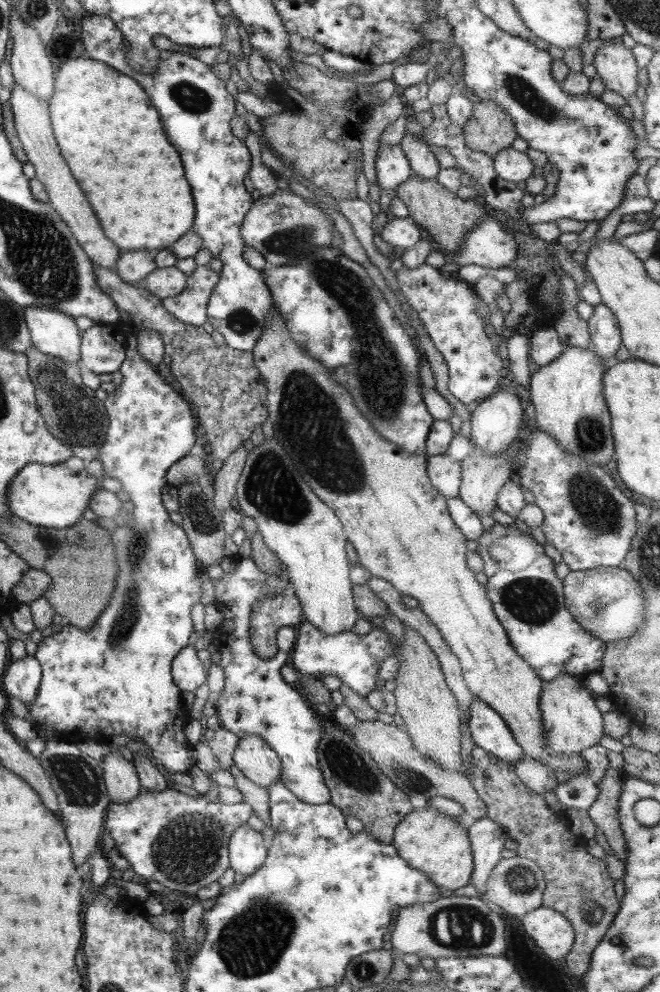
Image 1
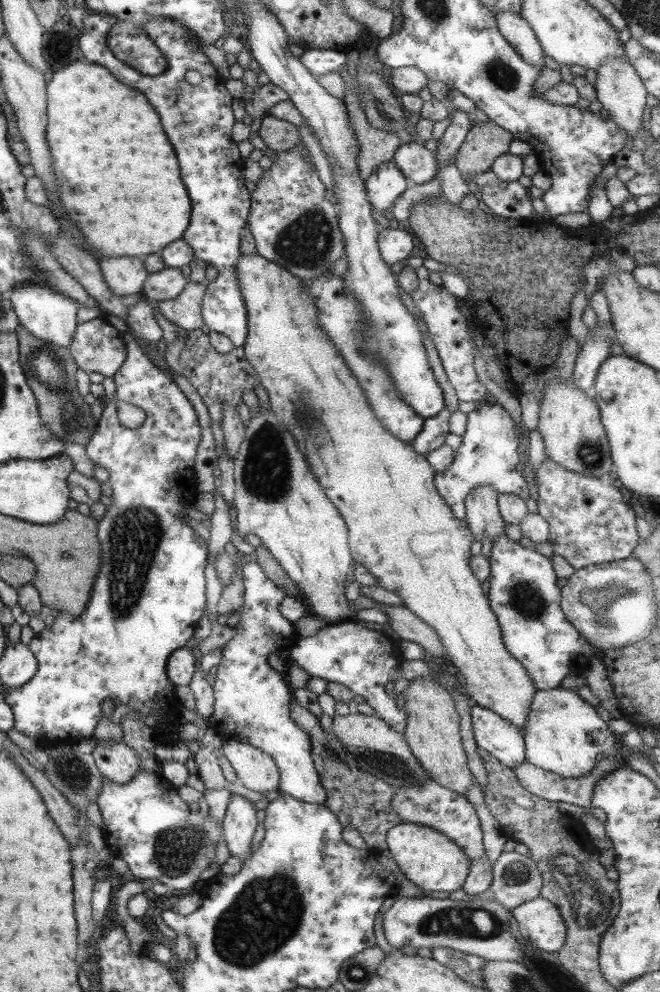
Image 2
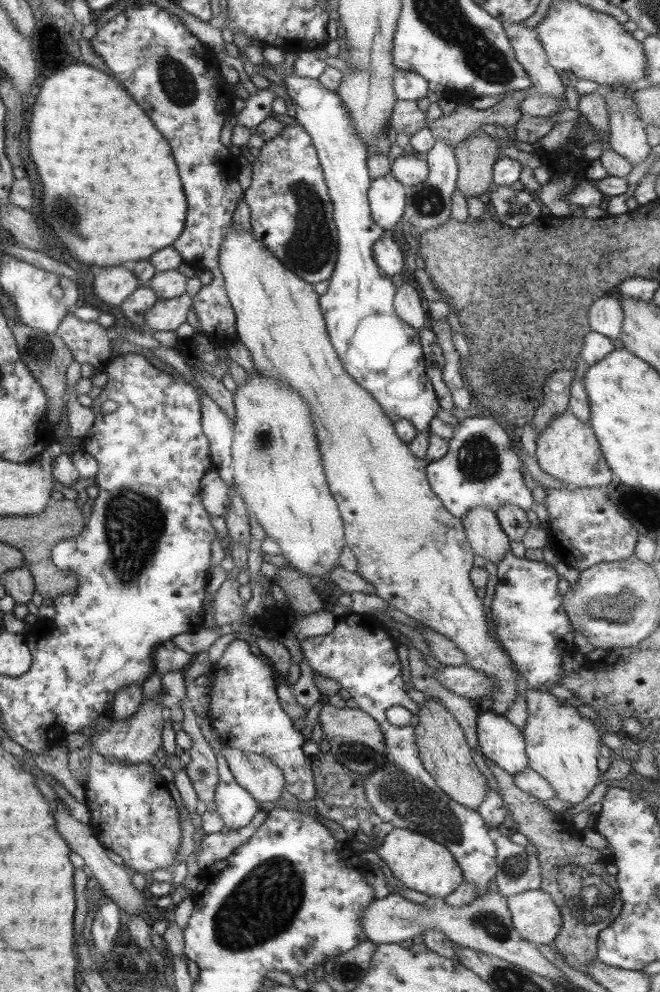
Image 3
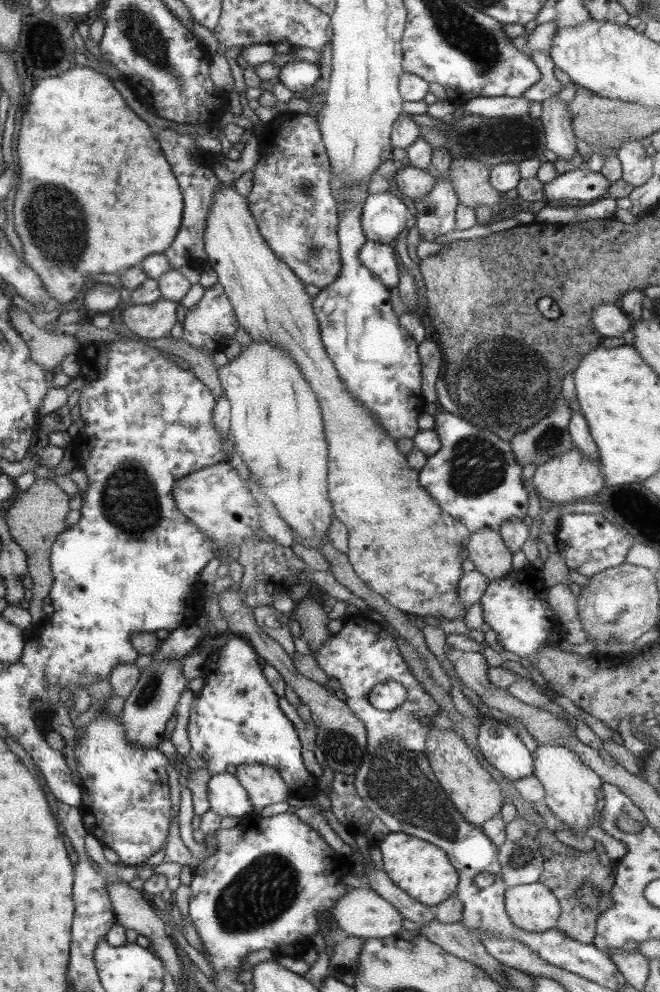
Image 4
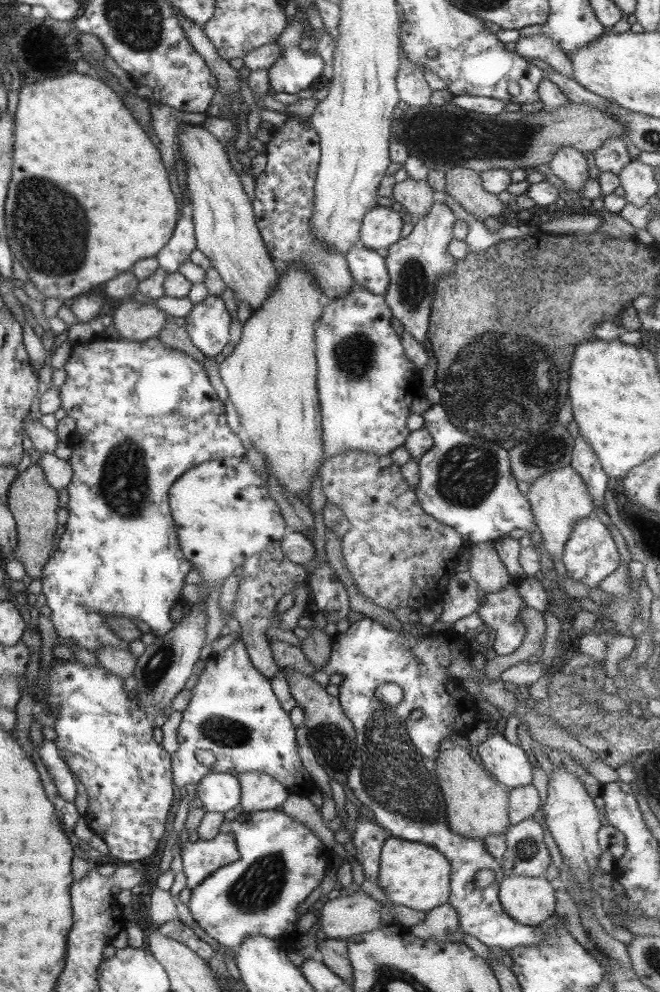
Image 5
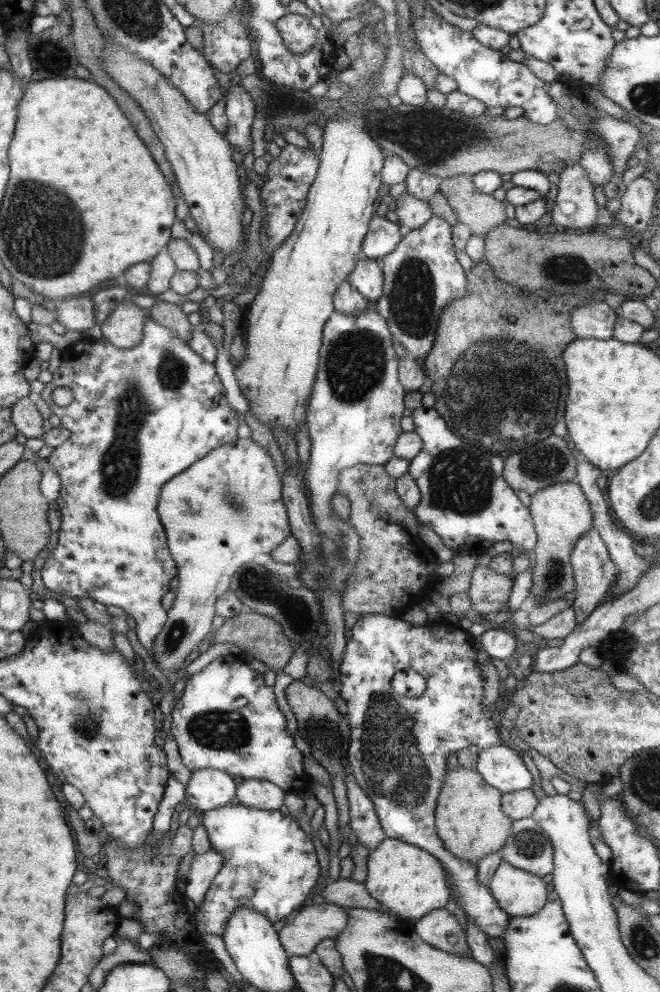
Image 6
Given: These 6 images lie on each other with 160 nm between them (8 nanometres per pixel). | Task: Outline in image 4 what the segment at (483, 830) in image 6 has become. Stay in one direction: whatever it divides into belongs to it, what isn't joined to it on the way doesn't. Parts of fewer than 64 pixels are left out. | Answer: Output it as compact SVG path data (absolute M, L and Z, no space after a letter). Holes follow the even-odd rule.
M431 726L425 739L424 751L434 777L465 822L481 827L484 822L499 814L499 809L506 801L501 797L499 785L451 729L441 731Z

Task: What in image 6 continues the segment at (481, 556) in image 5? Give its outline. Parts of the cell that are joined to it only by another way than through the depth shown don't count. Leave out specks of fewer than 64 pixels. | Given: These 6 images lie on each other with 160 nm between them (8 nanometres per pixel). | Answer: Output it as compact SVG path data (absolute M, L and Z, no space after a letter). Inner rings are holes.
M488 565L476 566L470 576L467 599L480 615L495 614L508 602L512 579L493 572Z

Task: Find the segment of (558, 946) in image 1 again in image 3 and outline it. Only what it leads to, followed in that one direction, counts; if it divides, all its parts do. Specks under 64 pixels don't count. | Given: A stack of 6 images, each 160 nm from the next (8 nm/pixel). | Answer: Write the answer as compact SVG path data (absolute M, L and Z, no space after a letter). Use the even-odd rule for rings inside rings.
M541 889L505 898L513 928L530 943L547 944L556 938L562 922L553 899Z

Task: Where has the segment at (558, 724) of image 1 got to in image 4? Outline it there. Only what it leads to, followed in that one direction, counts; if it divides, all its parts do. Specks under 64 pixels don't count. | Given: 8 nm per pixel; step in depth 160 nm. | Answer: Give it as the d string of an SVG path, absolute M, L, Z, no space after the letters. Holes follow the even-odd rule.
M539 745L535 749L533 758L532 775L544 788L544 798L541 803L544 803L559 822L563 822L575 836L584 834L593 822L596 797L601 792L601 779L587 768L570 748Z

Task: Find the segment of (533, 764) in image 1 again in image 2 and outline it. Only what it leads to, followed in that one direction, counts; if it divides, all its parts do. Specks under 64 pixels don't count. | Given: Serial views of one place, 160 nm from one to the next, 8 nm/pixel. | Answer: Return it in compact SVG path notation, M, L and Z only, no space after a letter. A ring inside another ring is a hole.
M608 755L604 758L598 759L596 766L590 770L589 774L581 778L563 778L558 774L552 772L545 772L533 764L524 761L519 766L512 769L519 784L523 790L542 798L543 800L551 802L567 802L567 804L575 804L575 806L582 806L583 808L591 808L590 800L592 797L592 788L598 779L604 777L607 773L615 771L623 764L623 759L619 755Z

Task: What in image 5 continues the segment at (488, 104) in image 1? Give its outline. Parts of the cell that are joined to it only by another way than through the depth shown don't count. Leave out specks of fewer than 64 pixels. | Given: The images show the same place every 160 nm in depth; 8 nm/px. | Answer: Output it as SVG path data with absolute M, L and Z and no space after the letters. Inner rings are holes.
M455 166L444 172L444 191L475 220L483 223L488 218L497 218L504 203L495 195L483 190L481 176L464 166Z

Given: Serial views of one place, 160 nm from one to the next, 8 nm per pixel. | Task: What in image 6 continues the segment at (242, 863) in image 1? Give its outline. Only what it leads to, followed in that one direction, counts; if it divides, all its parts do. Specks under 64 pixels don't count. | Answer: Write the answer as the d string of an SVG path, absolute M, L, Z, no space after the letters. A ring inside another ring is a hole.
M217 769L192 770L184 785L187 806L208 811L227 805L236 791L236 784L231 779L232 775Z

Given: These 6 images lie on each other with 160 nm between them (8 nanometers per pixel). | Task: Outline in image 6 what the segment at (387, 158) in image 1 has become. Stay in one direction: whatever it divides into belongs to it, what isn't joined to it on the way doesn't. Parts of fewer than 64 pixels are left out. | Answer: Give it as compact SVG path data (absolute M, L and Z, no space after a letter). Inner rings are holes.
M372 215L367 234L363 239L361 253L367 259L383 259L395 249L403 235L397 223L388 221L384 216Z

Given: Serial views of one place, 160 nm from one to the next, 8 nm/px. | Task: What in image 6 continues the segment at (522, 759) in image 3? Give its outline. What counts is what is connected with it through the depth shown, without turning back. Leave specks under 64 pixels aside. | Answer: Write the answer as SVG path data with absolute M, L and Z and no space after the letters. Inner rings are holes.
M500 744L480 748L475 766L481 778L501 795L527 790L532 784L529 771L511 746Z

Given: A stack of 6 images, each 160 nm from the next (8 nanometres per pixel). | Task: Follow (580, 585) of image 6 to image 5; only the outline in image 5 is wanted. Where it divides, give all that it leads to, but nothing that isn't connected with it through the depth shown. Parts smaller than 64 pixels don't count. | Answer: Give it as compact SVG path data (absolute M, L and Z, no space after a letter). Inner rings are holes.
M590 515L583 520L577 520L574 524L565 543L561 560L568 576L587 589L596 589L597 584L619 566L619 553L617 553L607 527L595 516Z

